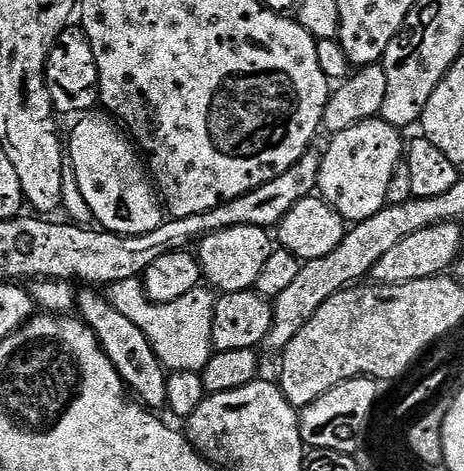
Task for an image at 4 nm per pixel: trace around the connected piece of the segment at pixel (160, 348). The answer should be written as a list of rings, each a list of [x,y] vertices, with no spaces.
[[[133,277],[109,286],[108,300],[112,307],[116,307],[116,311],[120,311],[120,315],[132,319],[132,323],[144,331],[148,343],[152,343],[156,355],[167,370],[201,373],[216,351],[212,343],[216,297],[209,288],[199,287],[188,291],[188,295],[180,295],[180,299],[172,299],[172,303],[158,305],[148,299],[141,280]]]

